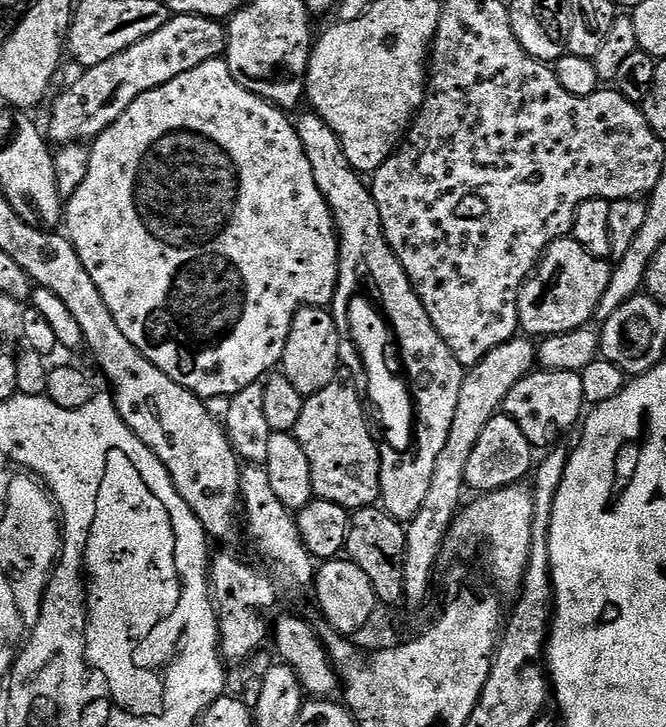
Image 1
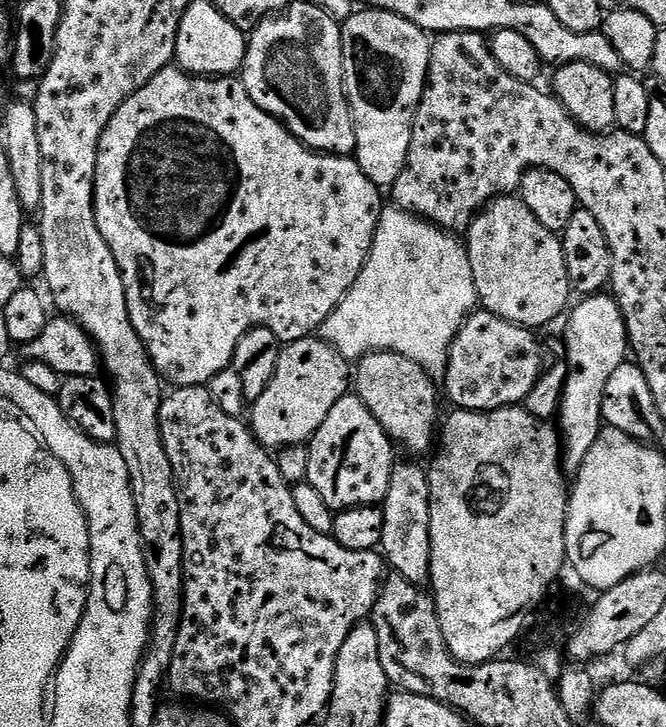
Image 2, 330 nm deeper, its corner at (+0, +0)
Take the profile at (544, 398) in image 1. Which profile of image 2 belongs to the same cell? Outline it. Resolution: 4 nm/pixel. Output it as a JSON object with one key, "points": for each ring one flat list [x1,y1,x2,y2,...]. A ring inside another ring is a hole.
{"points":[[473,312,458,330,448,351,443,395,456,404,452,406,465,412,489,412,523,405,546,367,536,336,533,329,506,322,492,312]]}

